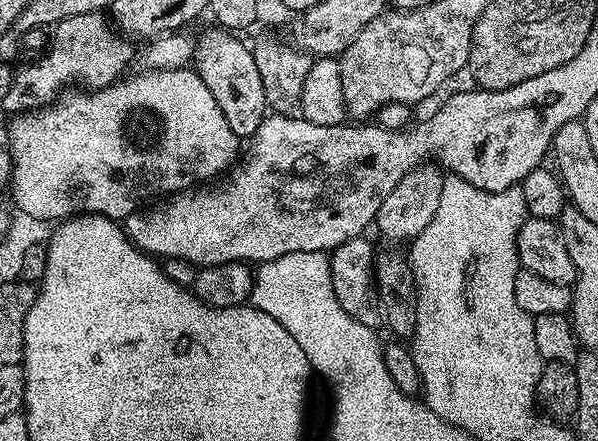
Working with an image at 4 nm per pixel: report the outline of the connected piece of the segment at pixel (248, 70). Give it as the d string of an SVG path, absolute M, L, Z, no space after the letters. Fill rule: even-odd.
M222 27L210 28L195 41L194 68L205 87L213 91L213 99L217 99L217 107L221 107L221 115L225 115L233 135L250 139L269 113L265 87L261 87L261 71L257 71L255 54L252 46L246 45L239 38L242 36L236 35L232 30Z

